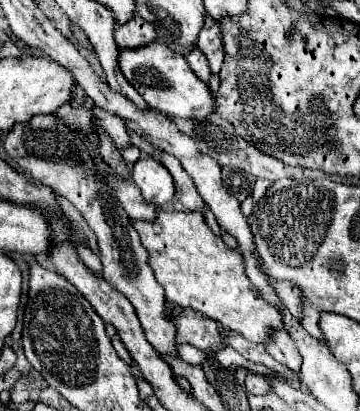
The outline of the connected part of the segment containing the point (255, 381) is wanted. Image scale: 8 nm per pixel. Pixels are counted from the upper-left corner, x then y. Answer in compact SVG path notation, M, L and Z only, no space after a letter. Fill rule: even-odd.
M249 373L245 377L245 389L253 395L265 395L265 393L269 393L269 381L263 375Z

